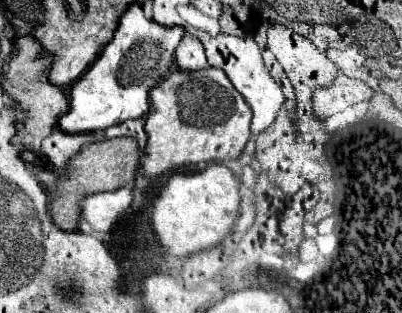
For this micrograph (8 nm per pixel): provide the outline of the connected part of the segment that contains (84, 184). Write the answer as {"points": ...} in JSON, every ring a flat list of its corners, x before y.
{"points":[[110,138,100,140,94,144,88,144,78,154,78,162,72,160,72,168,64,178,58,178,58,198,50,200,50,214,58,228,66,232,78,232,80,228,80,202,84,196,106,192,106,190,118,190,126,184,130,184,140,168,140,146,134,138]]}

